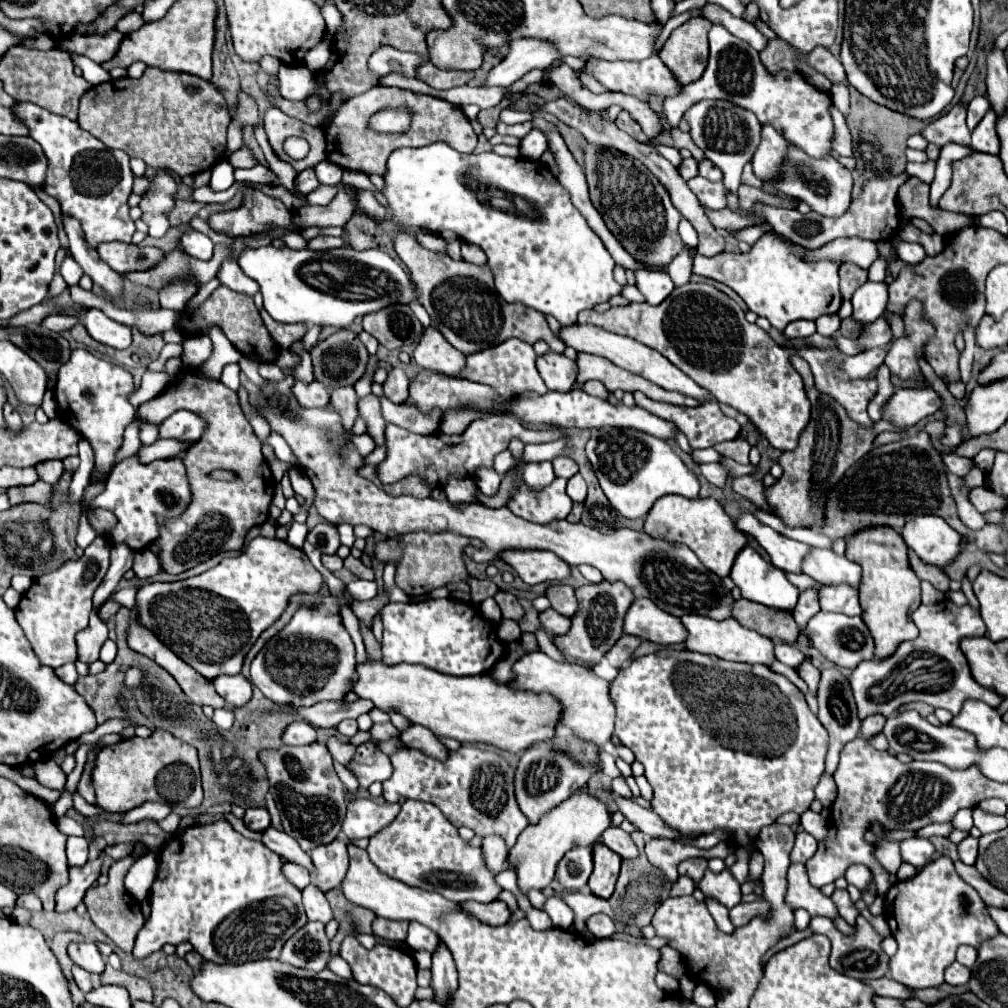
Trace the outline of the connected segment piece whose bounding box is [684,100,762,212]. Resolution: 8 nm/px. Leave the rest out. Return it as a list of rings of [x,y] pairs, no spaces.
[[[700,100],[684,112],[684,120],[690,124],[690,136],[694,144],[702,148],[706,158],[712,160],[724,174],[722,182],[726,188],[726,208],[732,212],[740,212],[740,200],[738,200],[740,174],[744,164],[752,160],[752,152],[760,142],[762,124],[756,120],[756,116],[752,116],[752,112],[746,112],[744,108],[728,100]]]

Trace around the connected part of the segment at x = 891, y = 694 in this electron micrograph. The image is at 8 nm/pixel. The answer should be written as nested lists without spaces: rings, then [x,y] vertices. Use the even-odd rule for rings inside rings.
[[[942,600],[932,606],[920,604],[912,612],[912,620],[920,632],[916,640],[902,642],[892,656],[864,660],[852,670],[850,686],[860,718],[870,716],[872,712],[890,716],[908,702],[926,702],[934,708],[946,708],[954,716],[970,698],[982,700],[988,706],[998,706],[1002,702],[1002,696],[980,686],[972,678],[970,666],[964,658],[964,652],[960,650],[960,642],[964,638],[986,634],[984,622],[976,610],[972,610],[968,604],[956,608],[950,600]]]

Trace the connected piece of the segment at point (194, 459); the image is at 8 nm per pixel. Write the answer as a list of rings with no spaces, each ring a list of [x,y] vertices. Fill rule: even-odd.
[[[196,368],[180,372],[178,380],[152,400],[140,404],[138,418],[159,425],[178,410],[194,410],[206,418],[208,428],[194,444],[194,450],[186,452],[184,466],[192,478],[192,504],[184,516],[176,520],[162,520],[160,530],[160,560],[162,570],[168,574],[180,574],[218,552],[240,550],[246,532],[254,524],[268,520],[268,508],[274,496],[274,480],[260,452],[260,442],[252,432],[240,404],[238,394],[218,380],[202,376]],[[216,468],[228,468],[238,474],[234,482],[218,482],[208,478],[208,472]]]

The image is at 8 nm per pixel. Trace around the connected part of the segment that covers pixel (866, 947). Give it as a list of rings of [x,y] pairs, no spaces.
[[[814,916],[810,920],[810,930],[816,932],[816,934],[824,934],[830,938],[832,942],[832,952],[830,952],[830,966],[838,972],[844,972],[846,976],[850,978],[856,978],[856,980],[862,980],[862,978],[882,978],[886,972],[888,972],[888,956],[882,952],[880,948],[880,940],[882,936],[870,926],[870,922],[864,918],[864,916],[858,916],[856,920],[858,924],[858,934],[854,936],[844,936],[832,920],[828,918],[820,918],[820,916]]]

